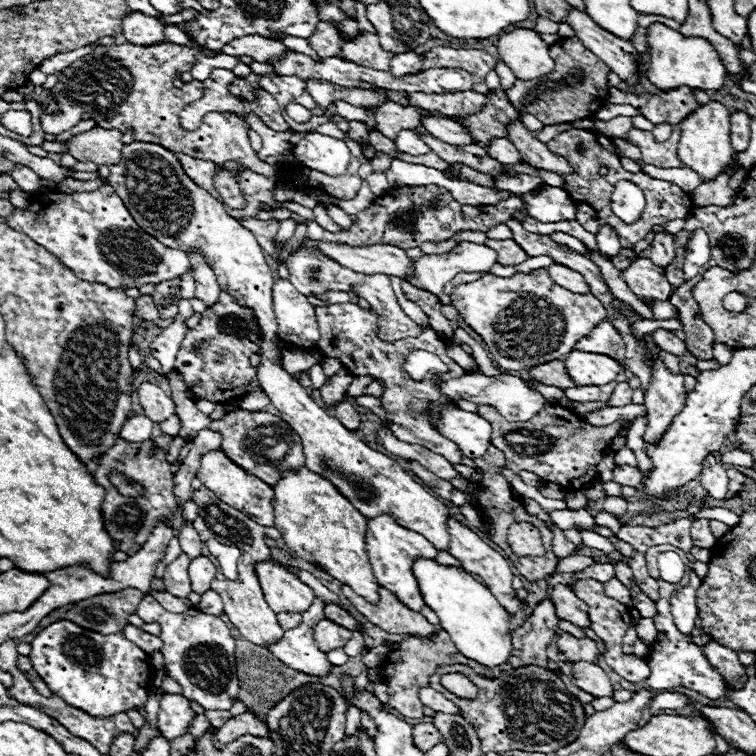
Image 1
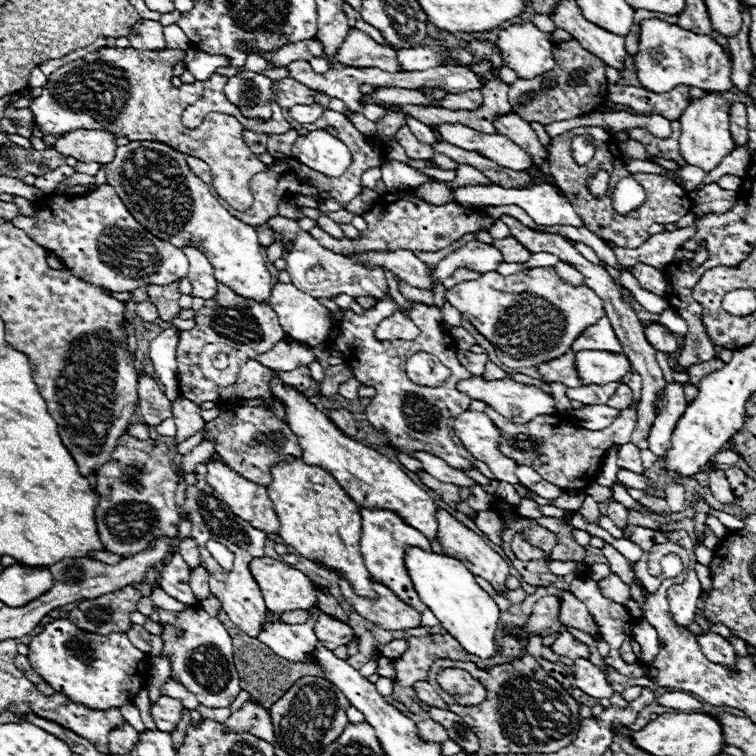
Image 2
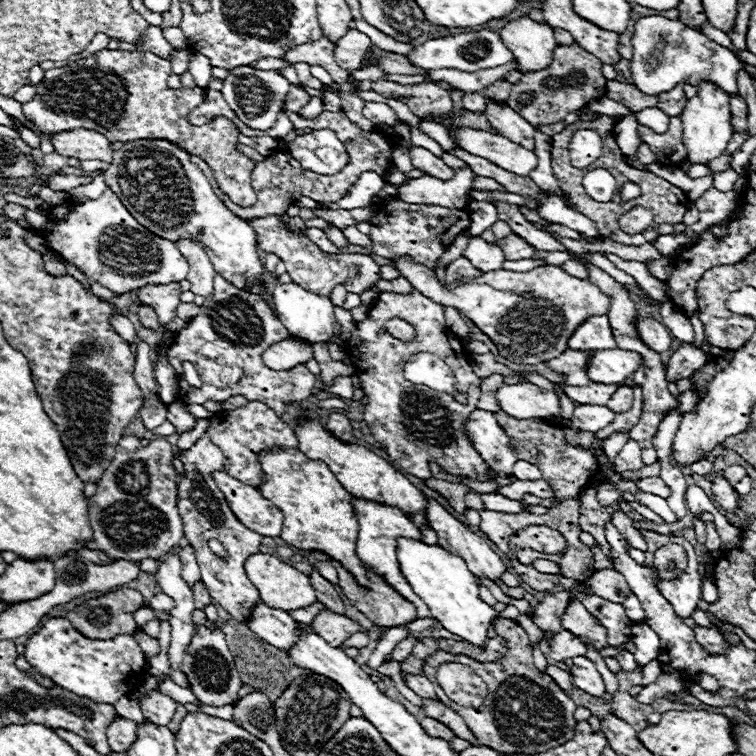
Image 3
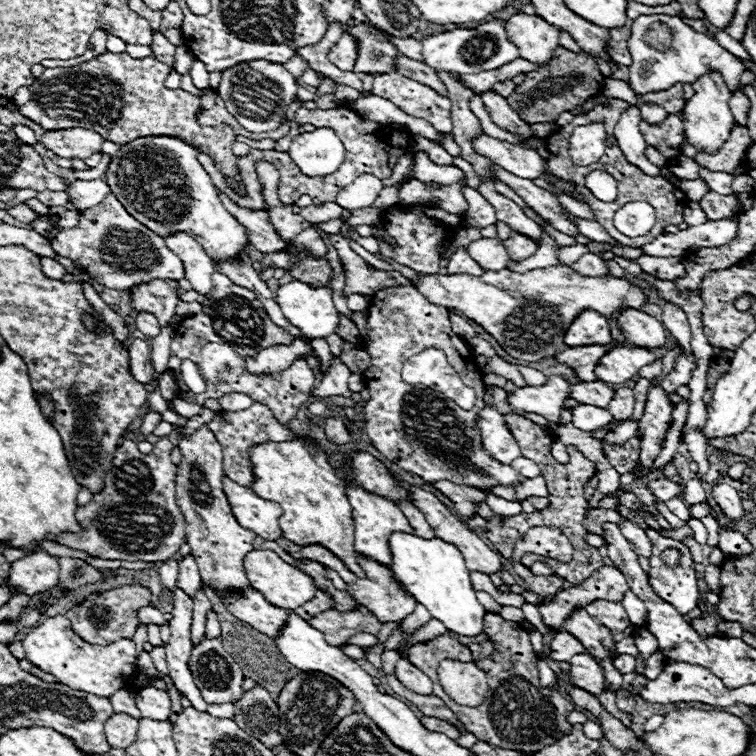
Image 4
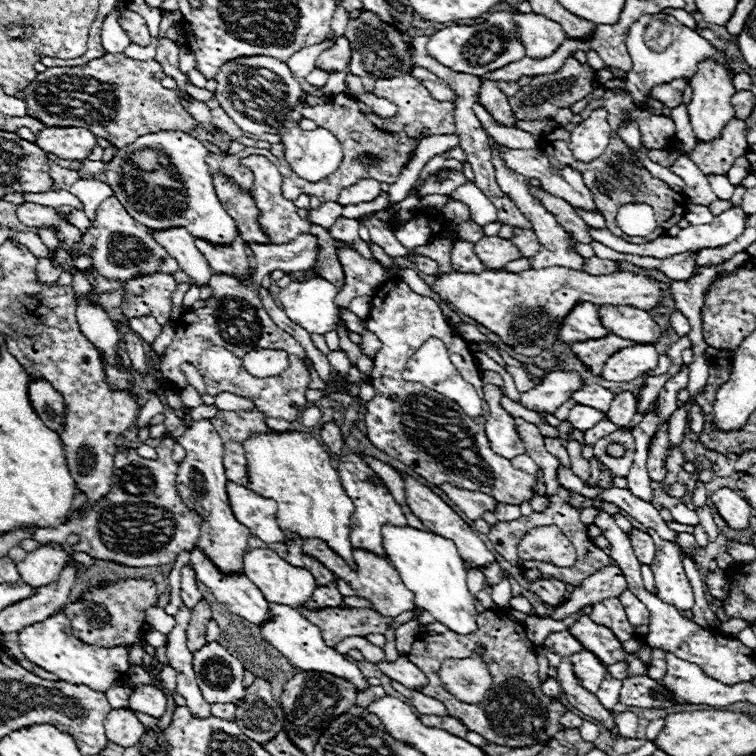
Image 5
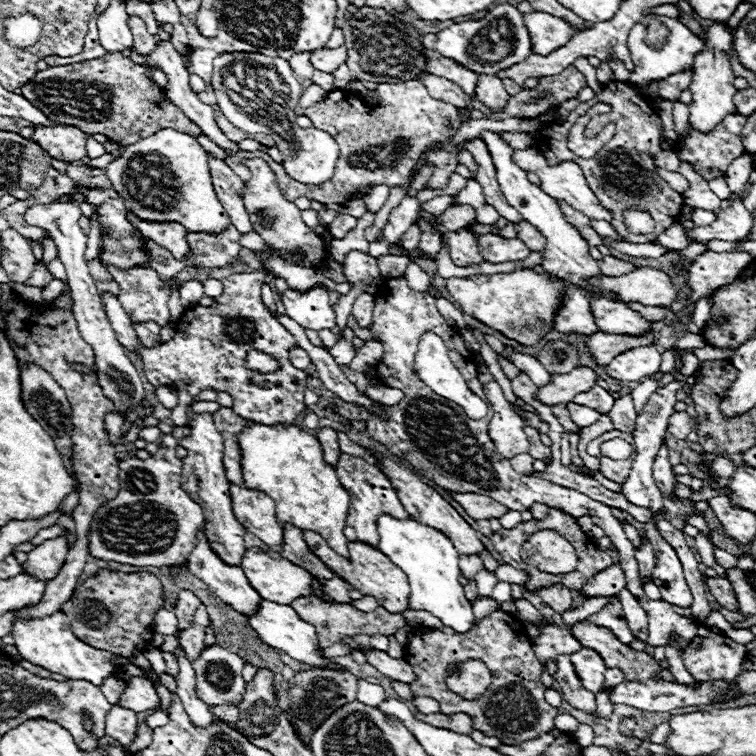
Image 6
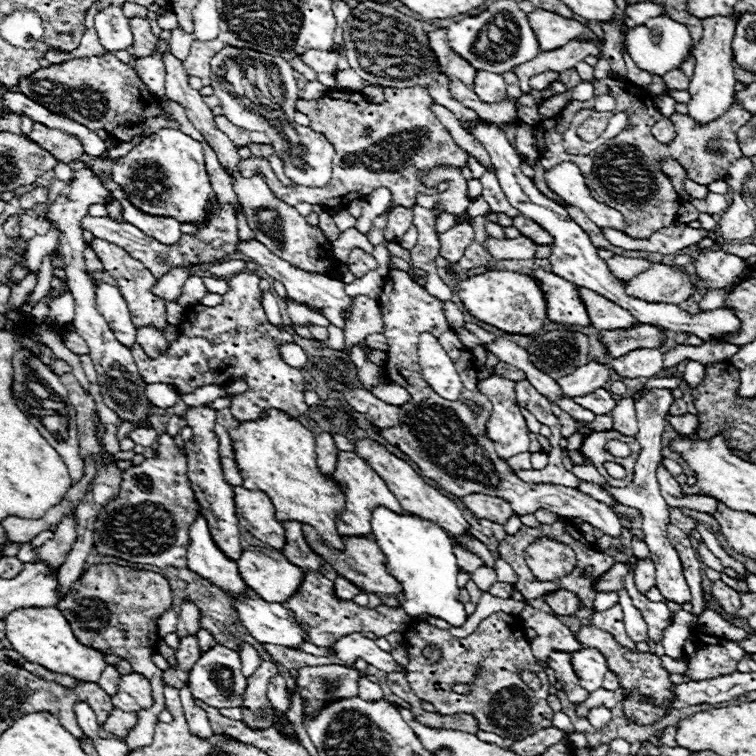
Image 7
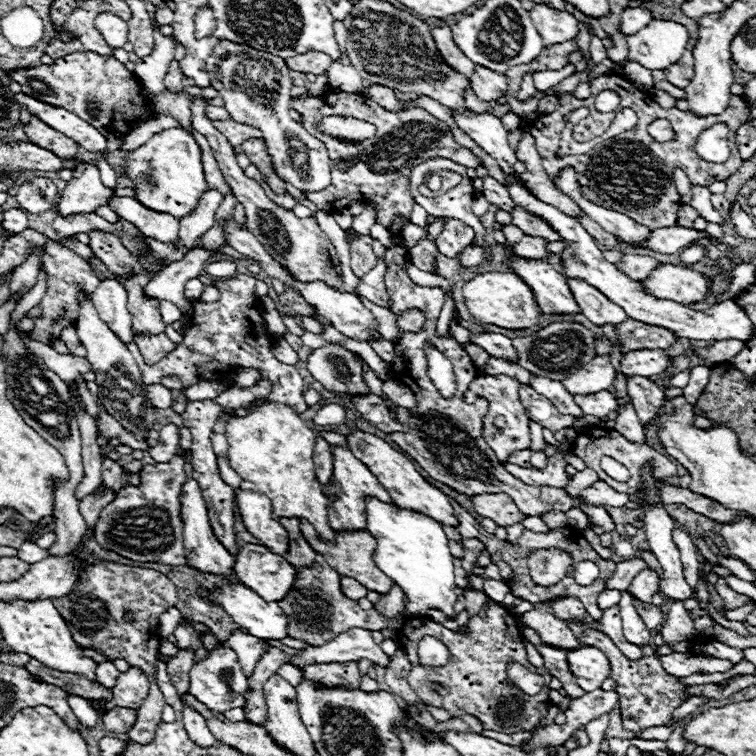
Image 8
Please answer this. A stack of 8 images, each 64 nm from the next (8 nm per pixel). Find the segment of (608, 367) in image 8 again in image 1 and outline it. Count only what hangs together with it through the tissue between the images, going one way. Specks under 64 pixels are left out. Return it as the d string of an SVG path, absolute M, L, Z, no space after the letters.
M474 372L474 374L466 374L462 378L454 378L454 380L440 380L438 376L434 376L432 380L438 384L438 388L440 388L440 392L444 392L444 396L448 396L452 400L462 398L462 400L468 400L468 402L494 406L510 422L526 422L534 414L538 414L540 408L544 408L544 404L546 404L546 400L542 398L542 394L528 390L528 386L524 384L524 380L520 380L516 376L508 376L508 374L484 376L482 372Z

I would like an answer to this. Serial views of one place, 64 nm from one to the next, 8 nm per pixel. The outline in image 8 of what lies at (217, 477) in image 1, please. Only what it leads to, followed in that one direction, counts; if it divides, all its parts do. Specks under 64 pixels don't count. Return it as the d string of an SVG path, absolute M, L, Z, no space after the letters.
M236 488L236 506L246 530L256 536L270 552L284 556L288 552L288 532L272 518L272 504L262 492Z

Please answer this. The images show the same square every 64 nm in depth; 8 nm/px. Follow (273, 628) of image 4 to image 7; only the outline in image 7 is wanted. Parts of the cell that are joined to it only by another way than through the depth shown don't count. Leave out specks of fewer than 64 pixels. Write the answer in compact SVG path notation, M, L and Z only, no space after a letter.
M200 512L200 518L190 528L188 568L198 576L210 580L214 586L226 590L230 598L250 592L250 588L240 578L238 564L234 560L228 560L212 542L204 512Z

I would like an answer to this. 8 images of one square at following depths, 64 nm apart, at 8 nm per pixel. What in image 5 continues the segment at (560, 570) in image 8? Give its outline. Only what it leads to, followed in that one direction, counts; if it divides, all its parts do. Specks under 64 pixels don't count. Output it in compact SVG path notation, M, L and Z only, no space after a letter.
M538 526L532 528L528 532L528 536L524 536L524 542L518 544L518 560L544 560L544 562L552 562L556 566L572 566L576 562L576 550L572 546L572 542L560 532L560 528L556 526Z

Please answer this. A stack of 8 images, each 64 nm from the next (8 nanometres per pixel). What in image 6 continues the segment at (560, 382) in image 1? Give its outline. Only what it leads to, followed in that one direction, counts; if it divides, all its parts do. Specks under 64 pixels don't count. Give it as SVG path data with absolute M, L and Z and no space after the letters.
M598 332L586 340L588 352L594 356L598 366L606 366L614 356L620 352L626 352L636 346L644 344L654 344L654 332L648 332L642 338L634 336L622 336L622 334L608 334L608 332Z

